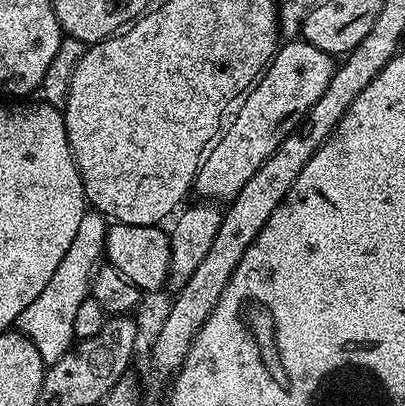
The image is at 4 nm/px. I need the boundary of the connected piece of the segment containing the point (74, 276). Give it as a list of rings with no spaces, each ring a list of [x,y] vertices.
[[[95,210],[84,212],[77,233],[74,234],[74,241],[70,244],[69,250],[66,250],[61,265],[54,270],[54,275],[45,289],[19,315],[17,329],[31,341],[46,364],[57,361],[75,343],[73,334],[75,313],[78,306],[89,299],[91,278],[104,253],[107,225],[107,219],[99,212]]]

